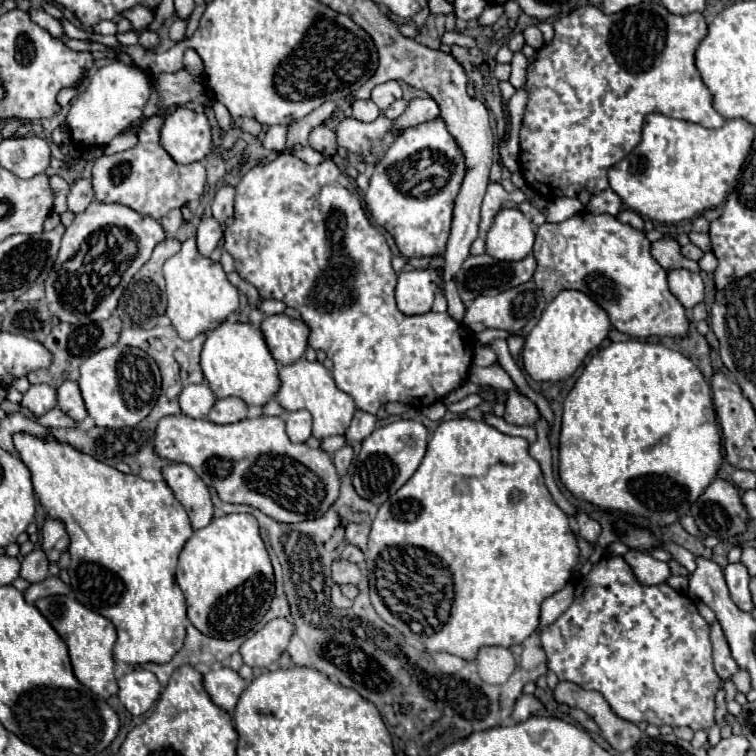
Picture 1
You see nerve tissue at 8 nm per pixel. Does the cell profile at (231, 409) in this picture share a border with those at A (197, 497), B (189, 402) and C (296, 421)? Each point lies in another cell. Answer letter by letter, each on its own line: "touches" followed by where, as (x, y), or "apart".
A: apart
B: touches (210, 408)
C: apart

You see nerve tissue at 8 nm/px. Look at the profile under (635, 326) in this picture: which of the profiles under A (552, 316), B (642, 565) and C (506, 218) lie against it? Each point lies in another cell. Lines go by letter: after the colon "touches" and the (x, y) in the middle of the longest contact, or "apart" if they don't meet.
A: touches (588, 297)
B: apart
C: touches (534, 240)

